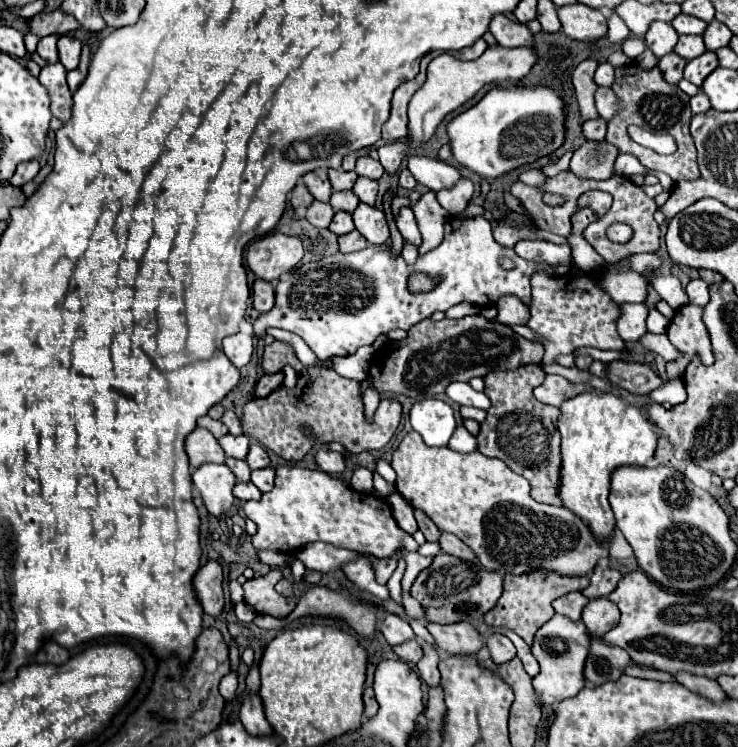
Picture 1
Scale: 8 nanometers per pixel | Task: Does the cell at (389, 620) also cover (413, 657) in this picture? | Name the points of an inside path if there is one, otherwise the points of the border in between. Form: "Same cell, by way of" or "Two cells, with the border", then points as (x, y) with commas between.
Two cells, with the border (392, 647), (400, 645), (400, 643), (408, 642), (410, 641), (410, 639), (415, 638)

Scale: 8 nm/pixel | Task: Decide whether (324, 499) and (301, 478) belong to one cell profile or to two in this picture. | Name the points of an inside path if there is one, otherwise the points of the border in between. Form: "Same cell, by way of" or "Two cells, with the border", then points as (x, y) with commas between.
Same cell, by way of (313, 488)

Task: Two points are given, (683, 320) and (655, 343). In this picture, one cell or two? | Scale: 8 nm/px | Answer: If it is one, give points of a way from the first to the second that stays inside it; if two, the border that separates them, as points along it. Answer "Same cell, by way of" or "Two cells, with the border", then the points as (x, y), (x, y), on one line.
Two cells, with the border (667, 334), (668, 339), (672, 342), (672, 345), (675, 345), (676, 349), (681, 353), (681, 356), (679, 356), (676, 360), (671, 360), (667, 362)

